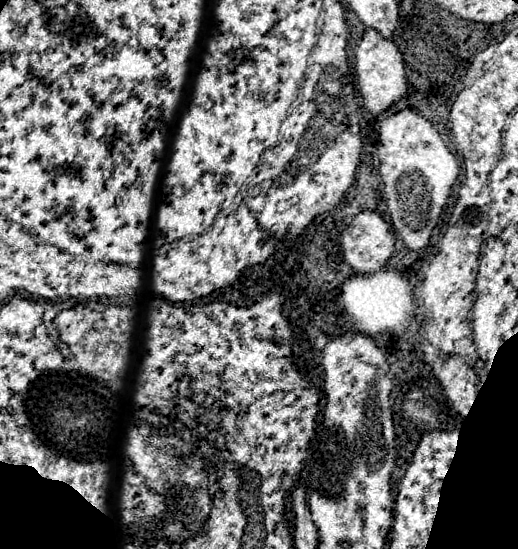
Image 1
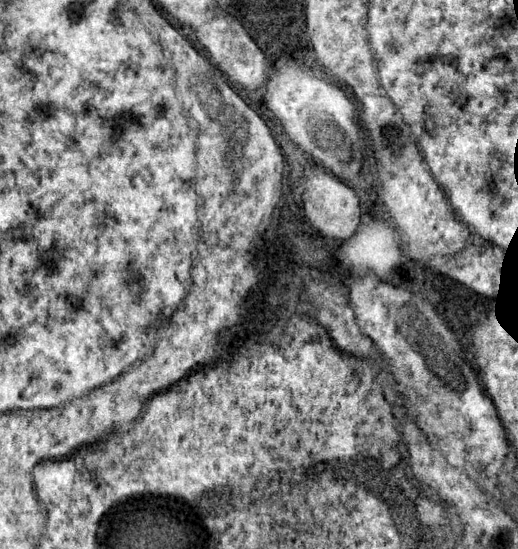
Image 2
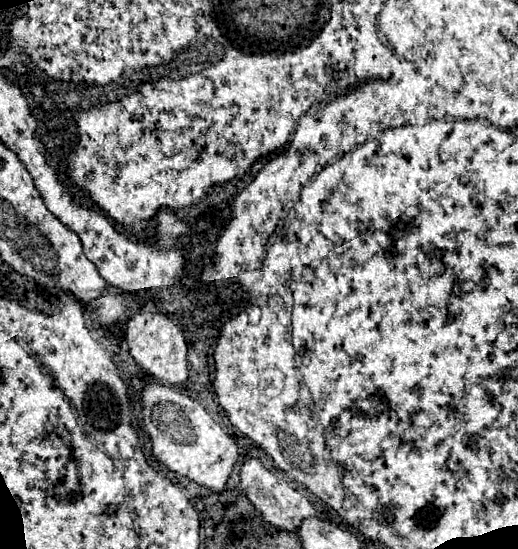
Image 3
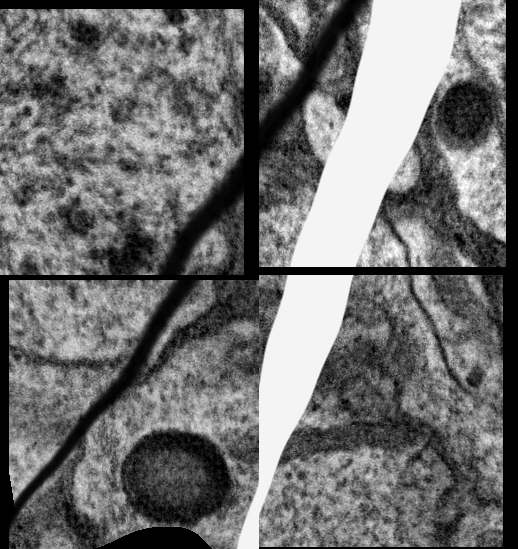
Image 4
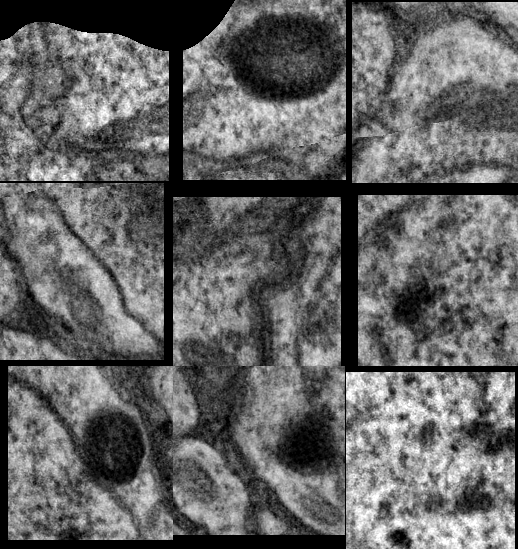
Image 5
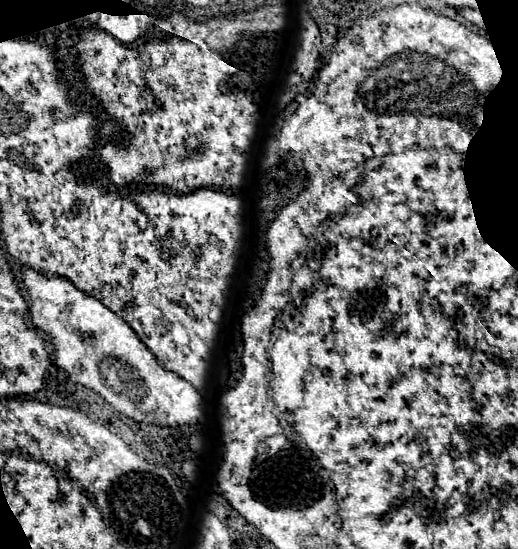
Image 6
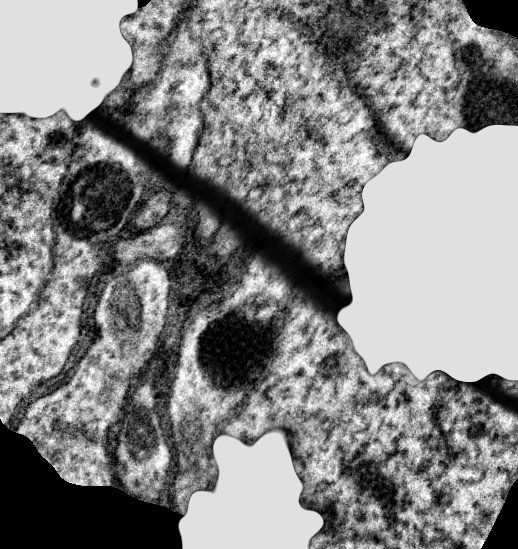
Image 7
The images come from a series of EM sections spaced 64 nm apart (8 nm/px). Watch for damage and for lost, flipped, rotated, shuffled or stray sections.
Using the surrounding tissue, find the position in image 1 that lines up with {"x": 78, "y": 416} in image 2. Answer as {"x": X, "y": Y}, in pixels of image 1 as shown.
{"x": 82, "y": 273}

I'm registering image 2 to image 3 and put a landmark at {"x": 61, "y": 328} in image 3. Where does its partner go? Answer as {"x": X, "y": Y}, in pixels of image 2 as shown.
{"x": 424, "y": 232}

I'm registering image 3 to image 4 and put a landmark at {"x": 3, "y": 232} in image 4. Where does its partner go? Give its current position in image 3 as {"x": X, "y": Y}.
{"x": 500, "y": 230}

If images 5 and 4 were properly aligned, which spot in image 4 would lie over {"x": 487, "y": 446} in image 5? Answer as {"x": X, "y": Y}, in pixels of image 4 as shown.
{"x": 61, "y": 84}

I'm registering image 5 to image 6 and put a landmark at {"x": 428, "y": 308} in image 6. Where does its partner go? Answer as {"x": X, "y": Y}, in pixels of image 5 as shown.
{"x": 472, "y": 315}

